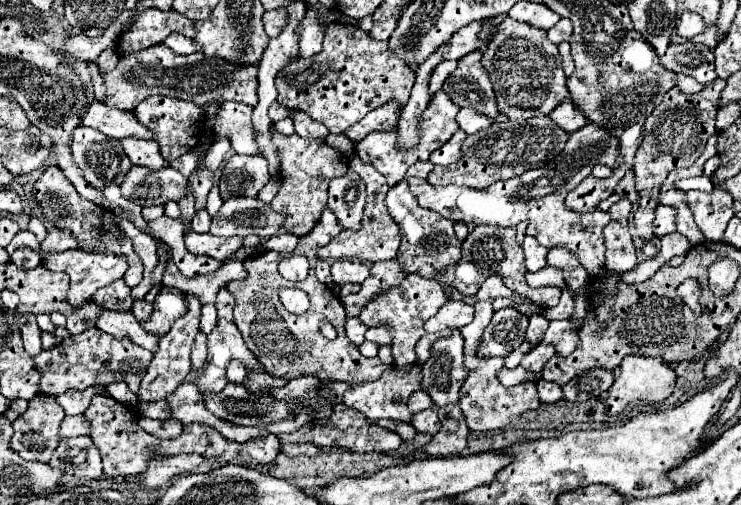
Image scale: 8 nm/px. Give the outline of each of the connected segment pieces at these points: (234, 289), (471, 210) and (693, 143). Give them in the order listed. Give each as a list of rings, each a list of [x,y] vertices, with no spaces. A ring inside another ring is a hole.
[[[326,208],[322,218],[320,218],[320,224],[316,224],[308,236],[300,238],[298,246],[292,250],[292,256],[300,254],[300,256],[306,256],[310,262],[312,270],[304,282],[284,280],[278,274],[278,262],[284,258],[290,258],[290,256],[286,252],[278,254],[278,252],[270,250],[270,252],[254,254],[254,256],[246,258],[244,266],[248,270],[248,278],[244,282],[230,282],[226,286],[228,292],[236,298],[234,322],[242,334],[246,346],[258,358],[262,368],[276,378],[294,380],[294,378],[312,374],[324,382],[340,380],[340,382],[354,386],[354,384],[378,380],[378,376],[386,370],[386,366],[380,362],[380,358],[366,358],[358,352],[358,346],[344,332],[346,312],[342,308],[340,298],[330,294],[332,290],[328,286],[324,286],[314,274],[314,266],[316,266],[316,252],[314,250],[328,244],[340,230],[342,228],[336,222],[336,216],[332,216],[330,210]],[[282,286],[294,286],[294,288],[304,290],[310,298],[310,308],[300,316],[286,312],[278,300],[278,290]],[[322,322],[330,322],[336,328],[336,332],[338,332],[336,340],[326,340],[322,336],[322,332],[320,332]]]
[[[586,124],[584,128],[576,130],[568,140],[564,152],[556,156],[546,166],[536,170],[528,170],[522,176],[500,180],[490,184],[486,190],[466,188],[466,186],[432,186],[422,178],[412,178],[412,192],[422,208],[436,210],[444,218],[454,222],[464,222],[470,226],[478,224],[494,224],[494,226],[518,226],[522,220],[530,220],[526,234],[535,237],[542,246],[568,246],[576,252],[580,264],[586,268],[590,278],[598,278],[604,270],[606,262],[606,246],[604,246],[604,226],[610,222],[610,214],[602,210],[594,212],[574,212],[568,210],[564,204],[564,196],[582,182],[584,176],[590,174],[590,160],[594,154],[594,146],[590,144],[584,148],[584,140],[590,142],[618,142],[616,136],[610,136],[604,128],[596,124]]]
[[[716,78],[712,84],[708,84],[700,94],[684,94],[680,88],[672,88],[666,92],[662,104],[654,108],[654,112],[646,118],[644,124],[644,140],[638,146],[638,152],[634,156],[634,176],[636,176],[636,190],[640,194],[638,210],[634,214],[634,226],[642,240],[654,240],[652,220],[654,210],[658,206],[658,190],[662,188],[666,176],[674,168],[690,168],[694,160],[704,152],[708,138],[716,132],[716,112],[718,112],[718,100],[720,92],[724,90],[724,80]]]

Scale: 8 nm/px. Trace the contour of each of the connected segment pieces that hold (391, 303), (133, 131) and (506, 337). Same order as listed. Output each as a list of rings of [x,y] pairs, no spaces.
[[[408,274],[404,278],[404,282],[398,288],[388,290],[386,294],[378,296],[376,300],[372,300],[360,314],[360,320],[372,328],[372,326],[380,326],[380,324],[388,324],[388,328],[392,330],[392,356],[394,364],[398,366],[406,366],[416,362],[416,342],[426,334],[422,324],[434,316],[444,304],[448,302],[442,286],[436,284],[436,280],[426,280],[418,274]]]
[[[92,102],[82,118],[82,124],[84,126],[90,126],[90,128],[96,128],[100,130],[102,134],[110,136],[110,138],[126,138],[126,136],[136,136],[136,138],[146,138],[146,140],[152,140],[152,132],[148,128],[144,128],[132,112],[124,112],[124,110],[118,110],[118,108],[110,108],[106,104],[100,104],[100,102]]]
[[[502,308],[494,312],[492,322],[484,330],[484,338],[478,350],[478,356],[508,356],[514,348],[524,342],[528,328],[528,318],[514,308]]]

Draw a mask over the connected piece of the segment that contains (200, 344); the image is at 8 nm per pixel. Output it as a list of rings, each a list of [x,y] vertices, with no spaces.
[[[198,332],[196,340],[194,340],[194,348],[192,348],[192,368],[194,372],[202,372],[206,364],[206,334]]]

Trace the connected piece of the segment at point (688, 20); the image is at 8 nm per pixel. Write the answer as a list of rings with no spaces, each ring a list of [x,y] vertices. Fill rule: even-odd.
[[[684,12],[682,18],[680,18],[680,24],[678,24],[676,32],[678,32],[680,36],[684,36],[684,38],[692,38],[692,36],[700,34],[704,28],[706,28],[706,24],[702,22],[702,18],[700,18],[698,14],[694,14],[694,12]]]

